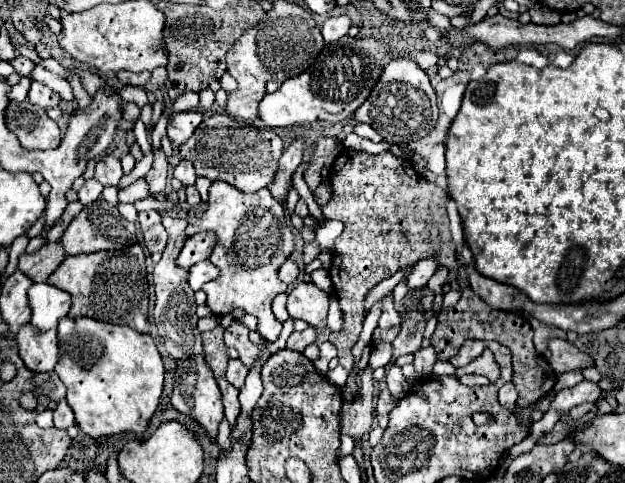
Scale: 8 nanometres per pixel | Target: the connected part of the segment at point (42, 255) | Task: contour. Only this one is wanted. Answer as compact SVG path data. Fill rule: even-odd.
M46 243L36 253L22 253L18 269L22 269L22 273L26 273L36 283L46 281L48 275L62 263L64 257L66 253L60 243Z

